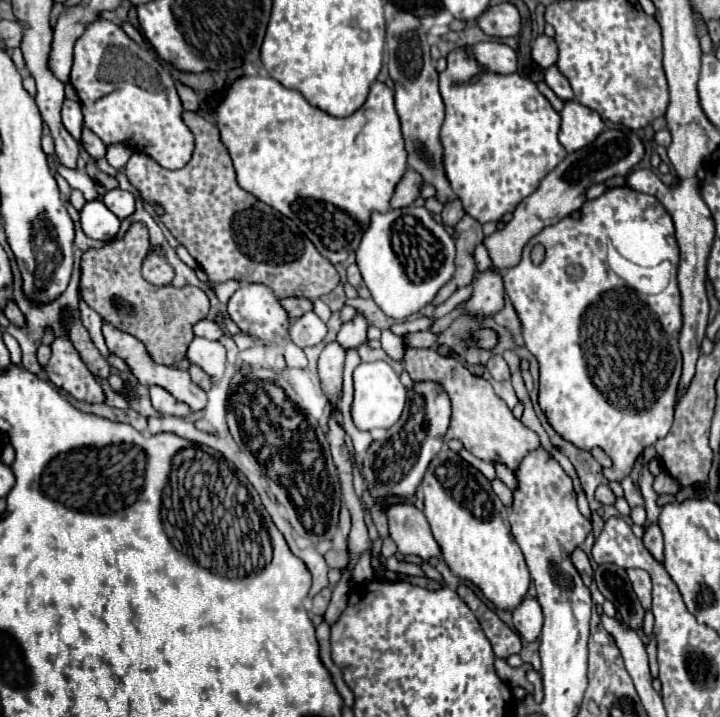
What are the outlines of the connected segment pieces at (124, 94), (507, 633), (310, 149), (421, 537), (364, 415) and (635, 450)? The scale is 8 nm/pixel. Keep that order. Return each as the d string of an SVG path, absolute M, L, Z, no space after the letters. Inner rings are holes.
M95 20L87 24L85 32L75 42L71 84L75 86L81 98L81 108L83 108L83 118L87 128L91 128L105 144L117 144L117 142L127 144L135 152L149 154L155 162L159 162L163 168L169 168L169 170L183 168L191 160L193 134L189 132L189 128L181 118L183 106L177 96L175 82L171 78L167 64L161 62L153 50L133 42L123 32L121 26L109 20Z
M459 584L457 592L465 600L465 604L471 608L471 612L475 612L475 618L479 620L485 636L489 638L497 658L509 658L511 654L521 652L521 638L497 616L495 610L491 610L485 602L481 602L475 596L475 592L465 584Z
M241 76L225 90L223 100L215 106L215 114L219 136L231 156L239 186L291 218L331 264L343 262L349 252L357 250L369 226L371 210L389 210L393 190L407 170L407 152L393 92L381 82L373 82L369 98L355 114L335 118L313 108L301 92L285 88L271 76ZM261 126L271 126L267 140L259 136Z
M395 504L387 510L389 534L403 556L415 554L423 560L439 558L441 550L431 534L429 522L413 504Z
M361 362L353 372L353 390L351 418L359 430L391 428L399 420L407 400L407 390L387 362Z
M619 186L607 190L597 200L585 202L581 210L581 220L567 216L529 240L521 262L503 274L503 282L519 316L525 346L539 362L539 406L547 416L547 422L561 438L579 450L589 452L595 446L603 448L603 452L613 460L613 468L603 468L605 478L621 482L631 474L639 454L663 438L673 424L677 382L681 378L681 352L677 340L683 324L681 294L677 286L679 248L673 220L655 196L635 192L629 186ZM607 228L633 228L637 234L641 234L645 248L661 248L661 256L667 256L667 260L673 264L671 282L663 292L655 296L639 294L611 272L607 266ZM537 242L545 246L545 260L539 266L531 264L529 260L529 252Z

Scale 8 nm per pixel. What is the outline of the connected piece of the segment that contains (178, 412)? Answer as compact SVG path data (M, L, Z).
M151 386L151 402L155 406L155 410L159 410L161 414L171 414L171 416L187 416L191 414L191 408L187 408L187 404L175 400L165 388L161 386Z

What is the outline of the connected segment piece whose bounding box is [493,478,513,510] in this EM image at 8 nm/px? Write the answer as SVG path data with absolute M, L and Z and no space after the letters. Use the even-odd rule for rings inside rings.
M497 478L497 480L493 480L493 490L495 490L495 494L501 498L501 502L507 506L507 510L511 508L511 496L513 496L513 492Z

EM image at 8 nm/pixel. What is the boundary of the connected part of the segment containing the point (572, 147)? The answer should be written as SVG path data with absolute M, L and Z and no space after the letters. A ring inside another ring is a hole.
M571 100L565 102L565 108L561 110L559 142L567 152L577 152L579 148L591 144L603 132L603 128L603 120L595 110Z

